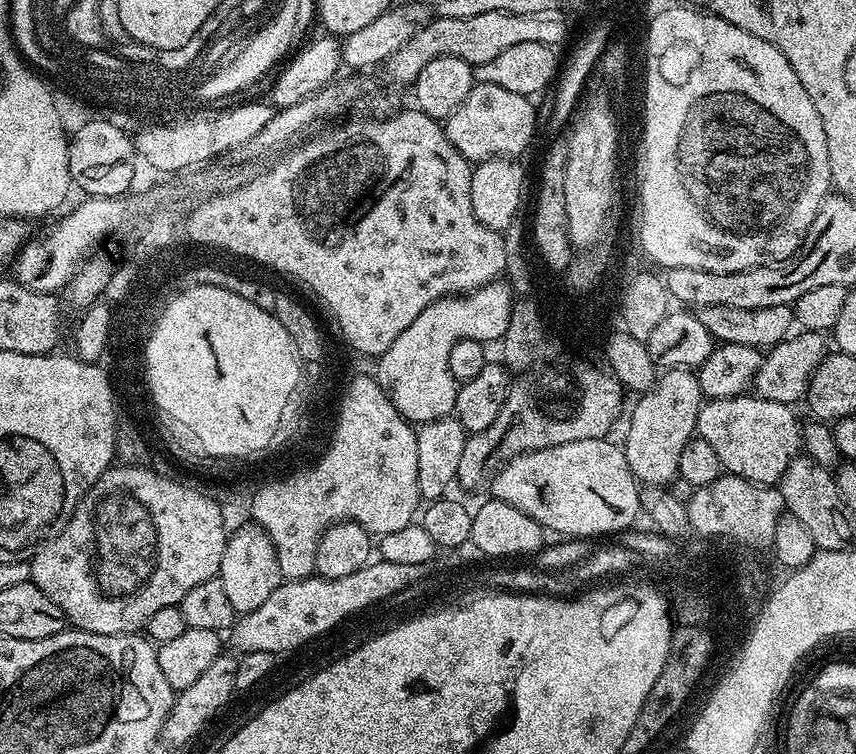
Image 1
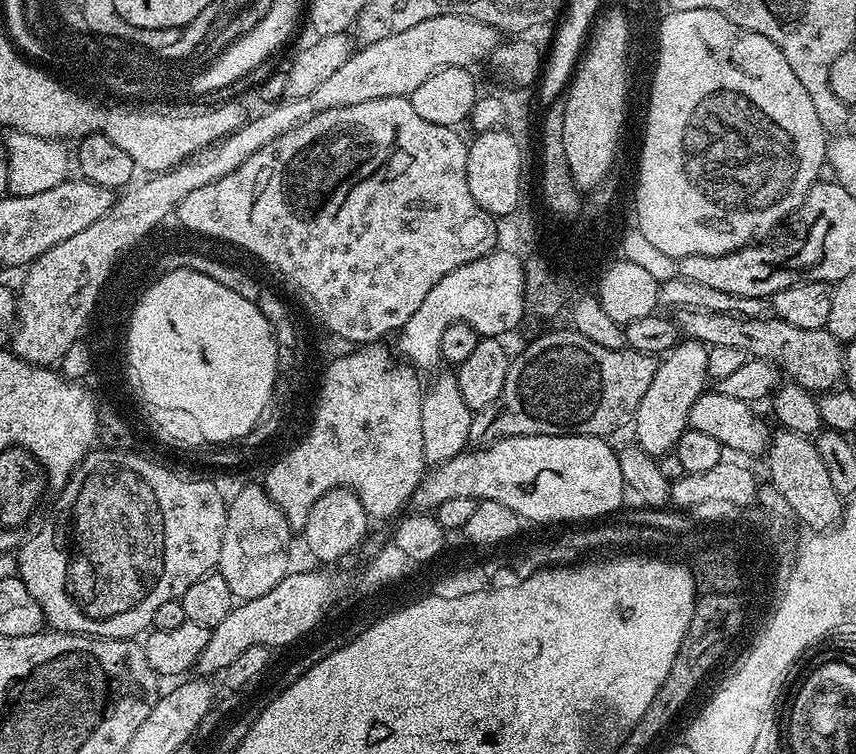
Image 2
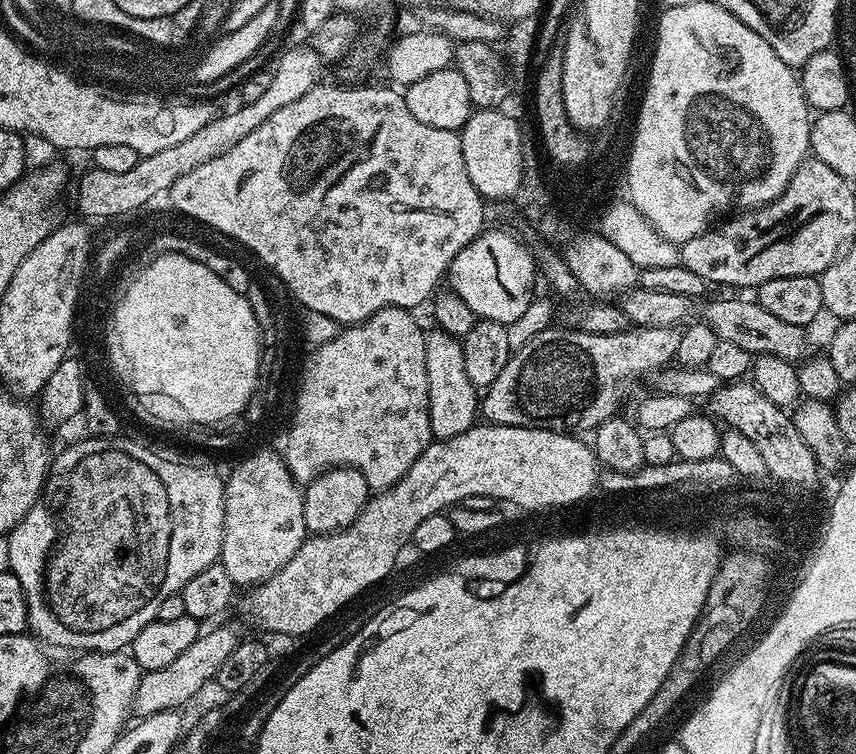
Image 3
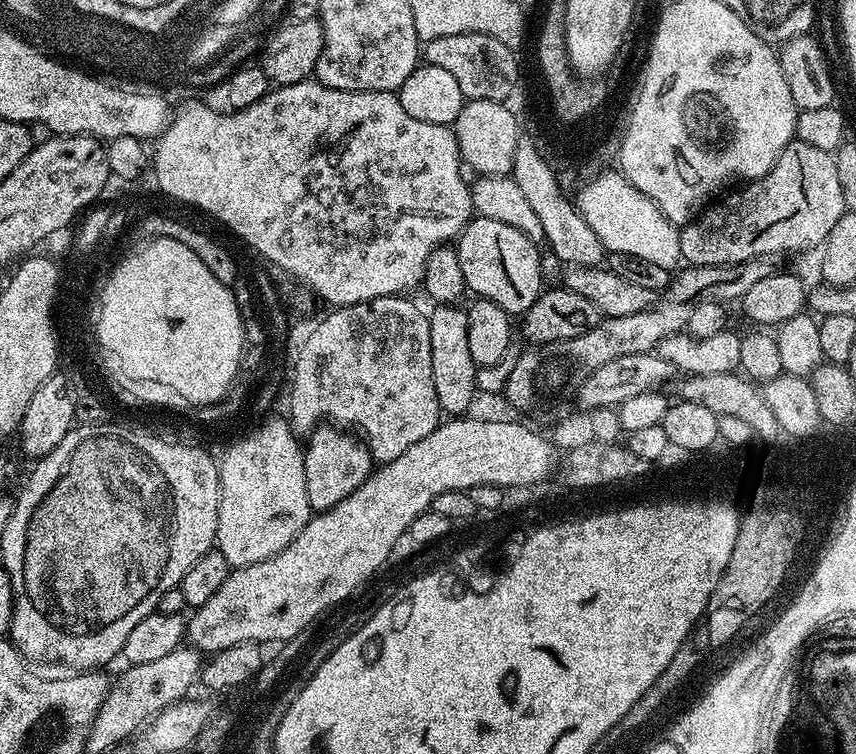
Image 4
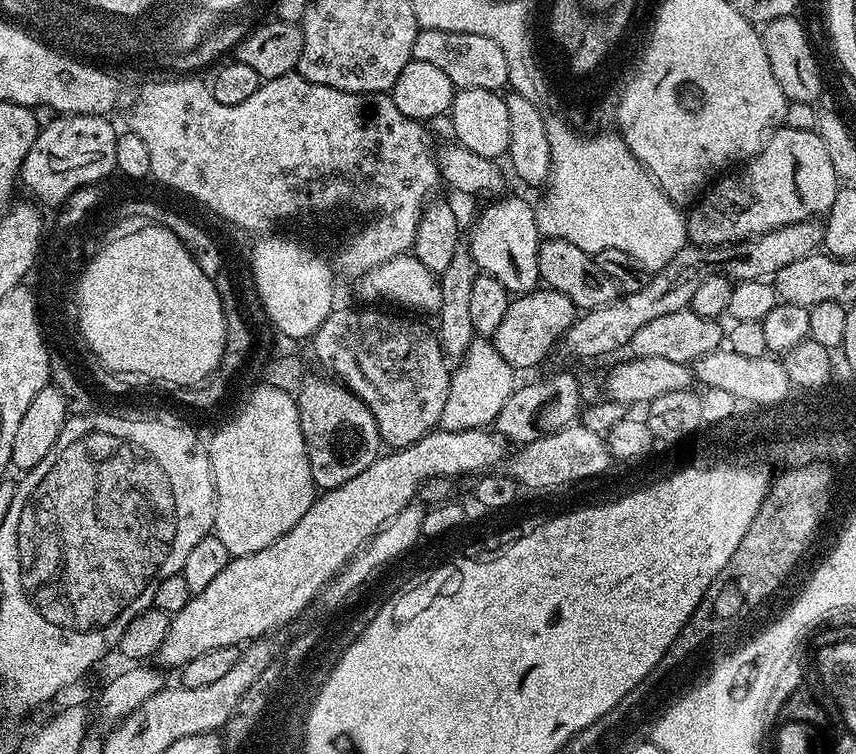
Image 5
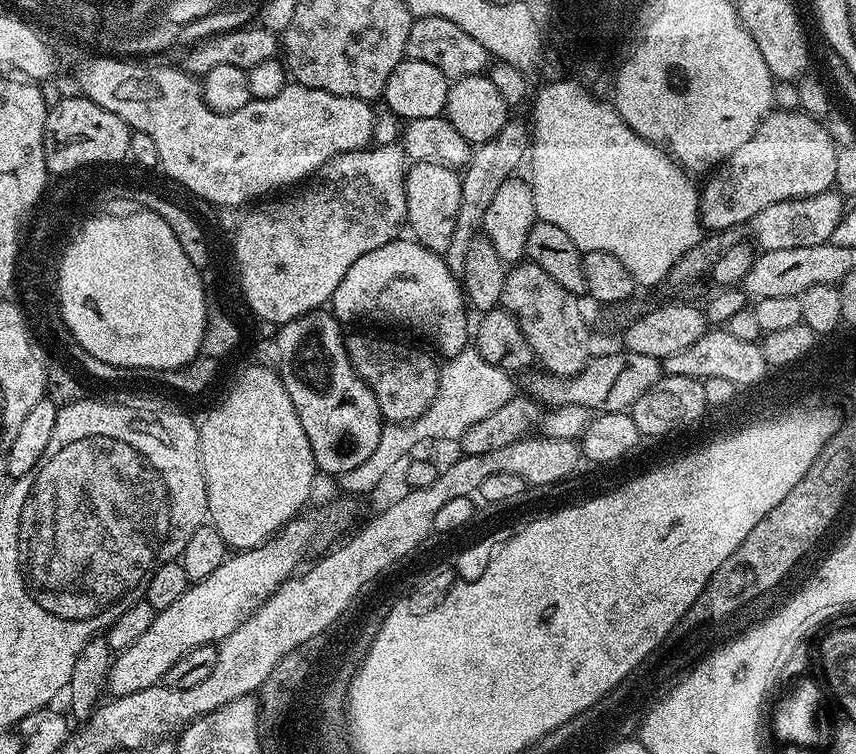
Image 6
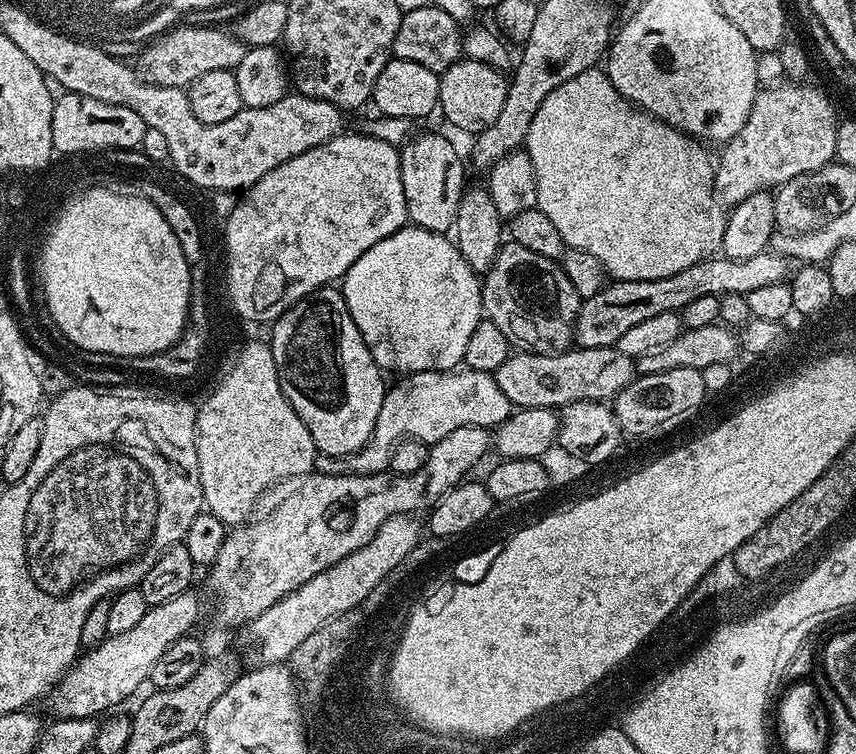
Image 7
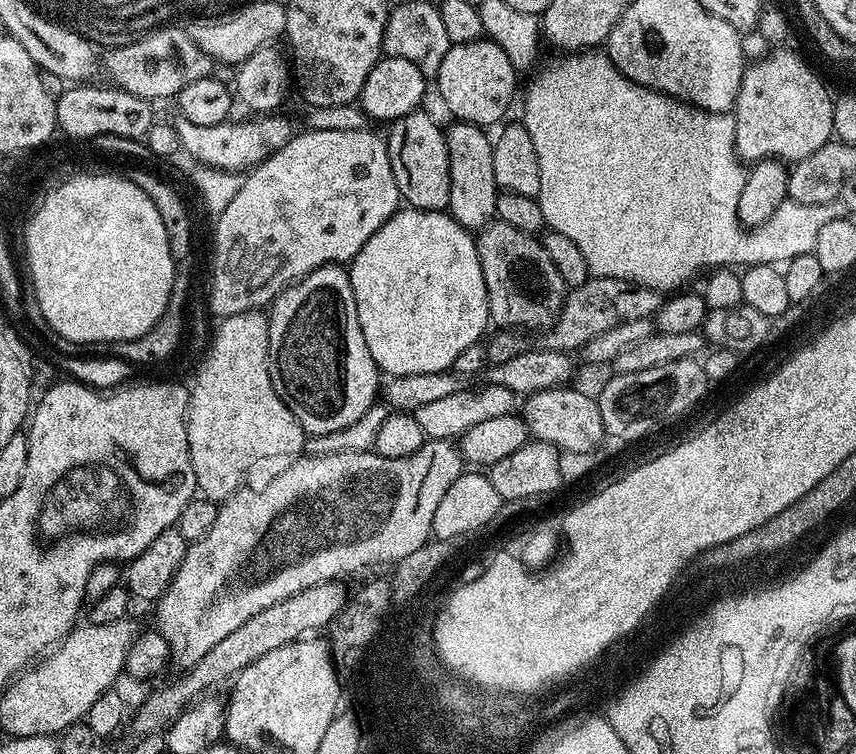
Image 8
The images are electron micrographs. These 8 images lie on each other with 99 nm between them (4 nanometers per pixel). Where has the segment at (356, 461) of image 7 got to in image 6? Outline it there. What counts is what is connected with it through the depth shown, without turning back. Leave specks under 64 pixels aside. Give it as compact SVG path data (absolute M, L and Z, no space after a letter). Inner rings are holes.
M475 347L463 348L441 367L438 394L426 410L426 414L411 420L408 424L385 423L382 434L378 438L378 446L374 446L370 458L366 458L362 466L354 466L354 470L346 470L346 474L338 477L338 484L344 491L341 493L374 491L391 474L392 467L396 463L399 465L409 455L407 452L415 444L424 444L427 440L459 441L460 436L466 434L470 426L474 426L474 422L482 422L482 418L494 414L494 410L510 402L514 394L512 380L513 377L509 373L498 370L498 366L490 366L490 362L486 362L486 358L482 358L482 354L478 354Z

